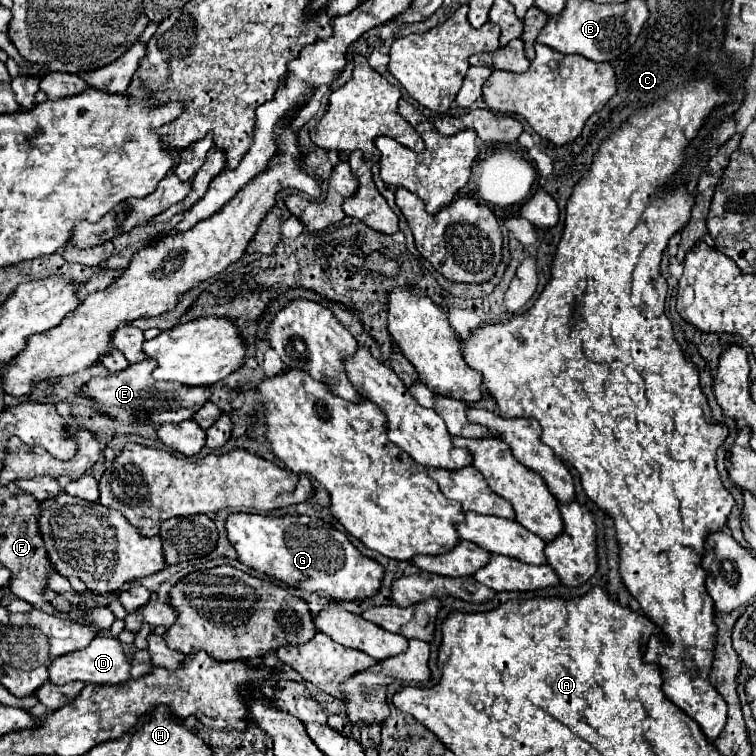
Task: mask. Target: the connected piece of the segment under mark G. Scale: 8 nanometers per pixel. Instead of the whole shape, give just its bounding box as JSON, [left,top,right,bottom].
[226,512,384,600]

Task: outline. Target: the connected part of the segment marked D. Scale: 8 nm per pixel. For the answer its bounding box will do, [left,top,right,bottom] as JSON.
[48,636,130,684]

